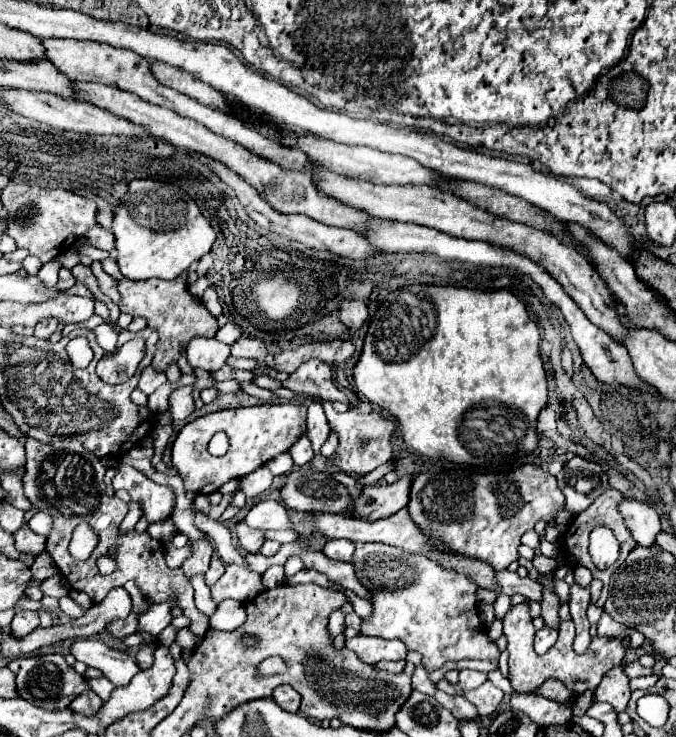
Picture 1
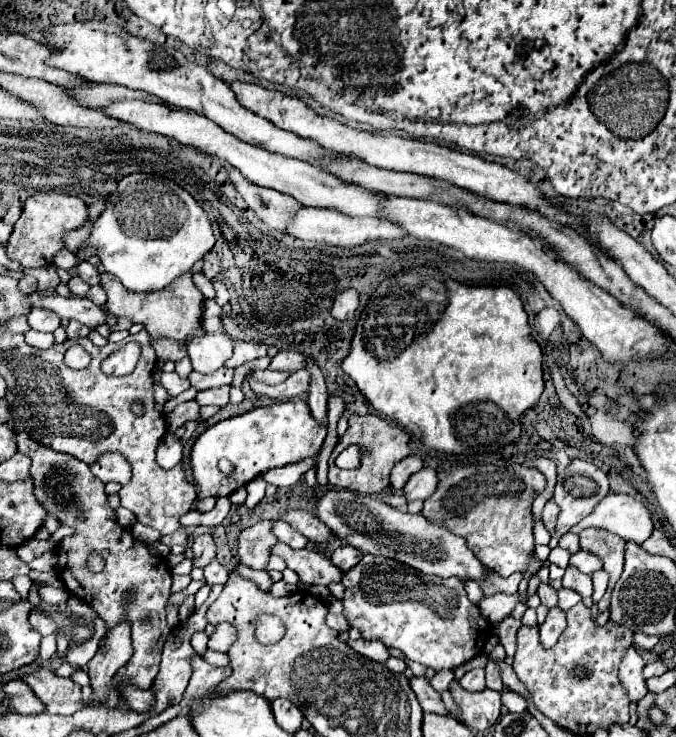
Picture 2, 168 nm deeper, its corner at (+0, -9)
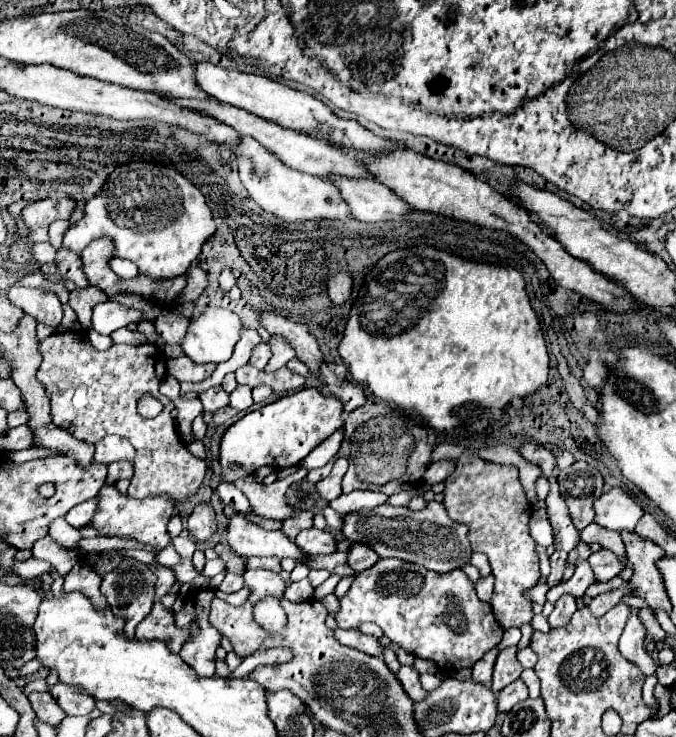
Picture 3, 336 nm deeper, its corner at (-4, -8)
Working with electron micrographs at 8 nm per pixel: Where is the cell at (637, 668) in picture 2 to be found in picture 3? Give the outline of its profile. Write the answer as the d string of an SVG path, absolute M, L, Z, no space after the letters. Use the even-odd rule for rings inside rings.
M633 609L629 621L623 629L623 635L619 639L619 651L627 661L637 665L645 677L651 677L651 675L655 675L657 661L651 659L651 655L647 653L643 643L645 643L645 629L637 617L637 609Z

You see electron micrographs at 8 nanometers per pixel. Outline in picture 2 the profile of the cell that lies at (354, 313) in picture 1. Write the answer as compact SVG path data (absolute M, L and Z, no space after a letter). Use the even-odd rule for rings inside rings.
M347 288L347 290L343 290L341 294L335 296L331 314L333 314L337 320L351 320L353 314L355 314L355 310L357 310L357 306L359 306L357 290Z

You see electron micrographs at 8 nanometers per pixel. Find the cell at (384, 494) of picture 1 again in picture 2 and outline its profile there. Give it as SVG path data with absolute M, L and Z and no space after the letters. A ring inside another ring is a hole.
M423 468L423 470L415 472L409 478L409 482L403 488L403 492L405 492L407 500L417 500L417 498L419 500L425 500L425 498L429 498L435 492L437 482L439 482L437 472L433 468Z

